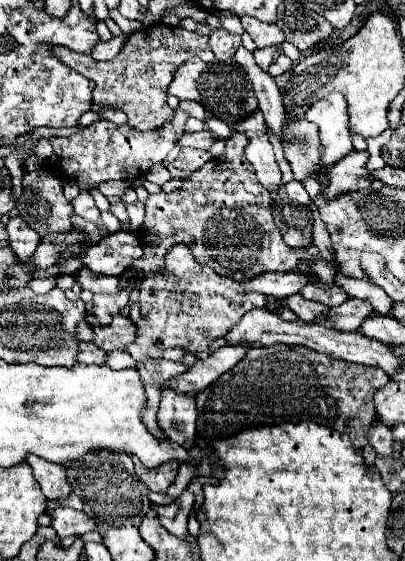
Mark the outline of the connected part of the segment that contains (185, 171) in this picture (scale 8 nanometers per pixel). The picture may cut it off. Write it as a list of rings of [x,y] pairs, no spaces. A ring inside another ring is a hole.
[[[181,149],[181,155],[169,163],[169,173],[175,179],[189,179],[193,171],[197,171],[199,167],[203,167],[207,161],[211,159],[209,151],[201,151],[201,149]]]

